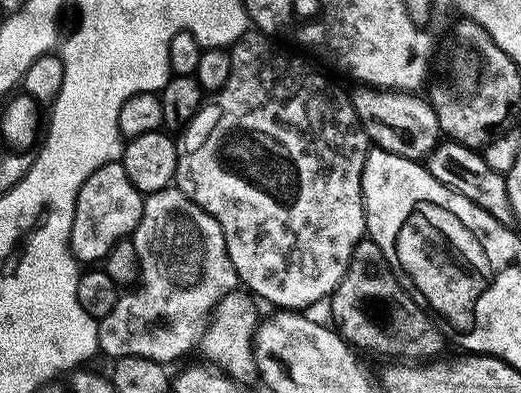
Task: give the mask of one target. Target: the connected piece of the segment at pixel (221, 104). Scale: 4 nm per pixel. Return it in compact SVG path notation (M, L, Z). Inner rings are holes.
M249 31L240 36L236 44L231 46L232 54L232 74L226 83L226 87L222 87L216 93L211 94L205 100L204 104L194 115L194 119L190 119L190 123L185 125L178 137L178 163L176 164L176 172L178 174L178 188L188 196L194 203L198 203L198 207L202 207L202 211L206 211L218 223L218 227L222 227L222 235L226 239L226 251L230 255L230 263L234 263L234 271L237 278L242 282L243 288L247 292L255 295L261 302L269 301L270 304L276 305L280 311L308 311L311 305L316 305L320 300L331 298L332 293L338 287L338 283L342 279L342 275L346 271L346 267L350 263L350 255L354 255L354 247L362 240L365 240L366 230L364 227L364 196L362 195L362 171L366 167L366 155L370 148L367 131L361 127L360 120L356 118L356 112L352 106L351 96L347 92L343 93L338 86L332 81L327 81L318 70L312 65L307 65L300 57L295 57L292 53L287 53L284 49L279 49L275 45L277 42L273 40L269 34L259 31Z

